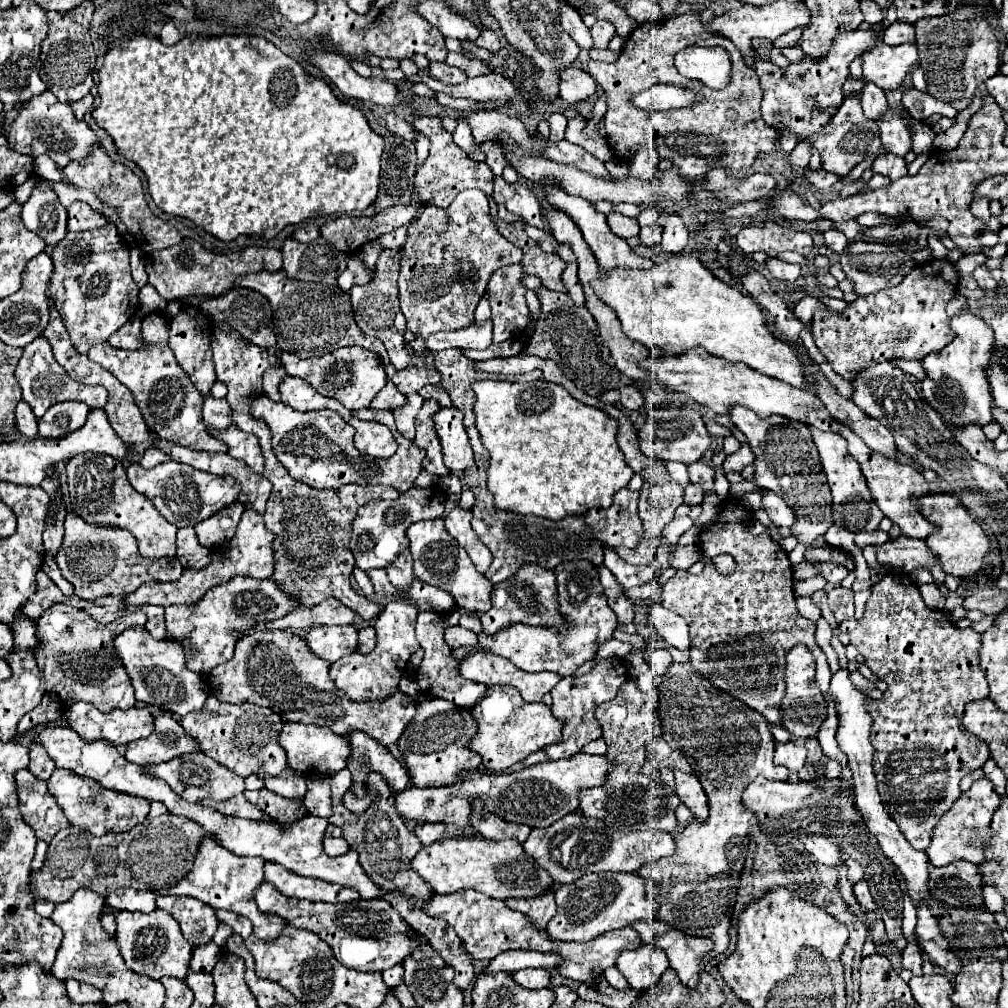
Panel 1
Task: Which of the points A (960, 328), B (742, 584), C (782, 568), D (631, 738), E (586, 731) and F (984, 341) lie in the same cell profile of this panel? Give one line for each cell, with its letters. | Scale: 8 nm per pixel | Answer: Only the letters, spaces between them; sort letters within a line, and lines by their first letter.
A F
B C
D
E

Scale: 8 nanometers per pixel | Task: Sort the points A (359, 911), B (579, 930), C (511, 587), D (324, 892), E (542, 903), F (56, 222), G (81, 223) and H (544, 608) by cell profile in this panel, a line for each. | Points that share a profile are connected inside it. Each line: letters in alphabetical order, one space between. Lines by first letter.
A
B
C H
D
E
F
G

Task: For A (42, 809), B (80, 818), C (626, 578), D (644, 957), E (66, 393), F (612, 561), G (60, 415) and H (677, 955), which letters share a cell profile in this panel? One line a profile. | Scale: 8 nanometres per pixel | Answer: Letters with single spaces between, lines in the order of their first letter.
A
B
C F
D
E
G
H

